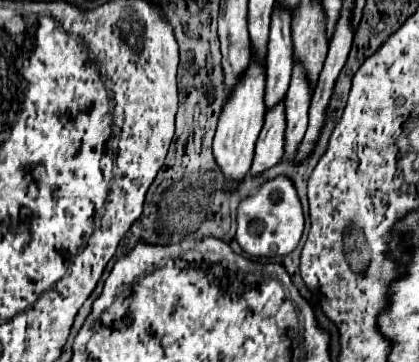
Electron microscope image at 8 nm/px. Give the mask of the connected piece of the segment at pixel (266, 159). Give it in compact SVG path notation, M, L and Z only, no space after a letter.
M283 103L273 107L265 115L265 125L259 133L257 145L255 145L255 159L251 165L251 175L261 175L263 171L275 167L283 157L283 131L285 131L285 119L283 119Z

